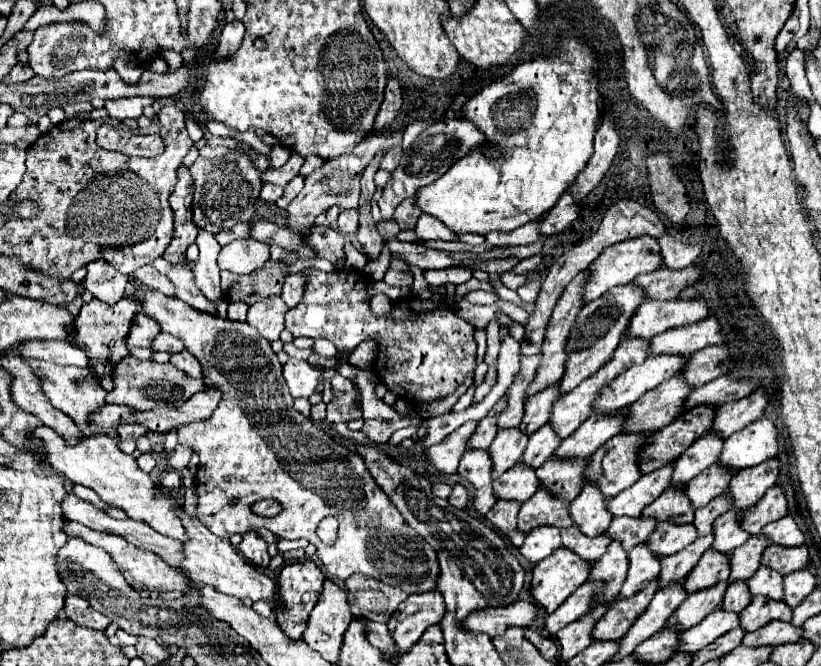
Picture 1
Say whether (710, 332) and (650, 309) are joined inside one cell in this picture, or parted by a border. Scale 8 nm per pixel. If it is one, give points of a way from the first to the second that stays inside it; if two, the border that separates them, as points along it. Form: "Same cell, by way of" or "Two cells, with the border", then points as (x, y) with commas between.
Two cells, with the border (649, 341), (653, 339), (653, 336), (661, 335), (670, 329), (688, 327), (688, 325), (700, 322), (708, 317)

